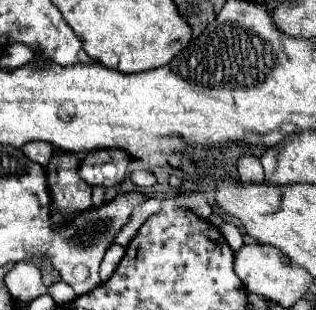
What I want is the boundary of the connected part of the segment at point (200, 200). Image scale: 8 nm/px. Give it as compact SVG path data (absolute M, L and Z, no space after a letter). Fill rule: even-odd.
M198 191L196 193L184 193L184 195L178 195L174 199L178 203L182 203L184 207L188 207L190 211L196 211L196 215L200 215L204 219L208 219L212 215L212 211L214 211L214 207L210 205L206 193L198 193Z

